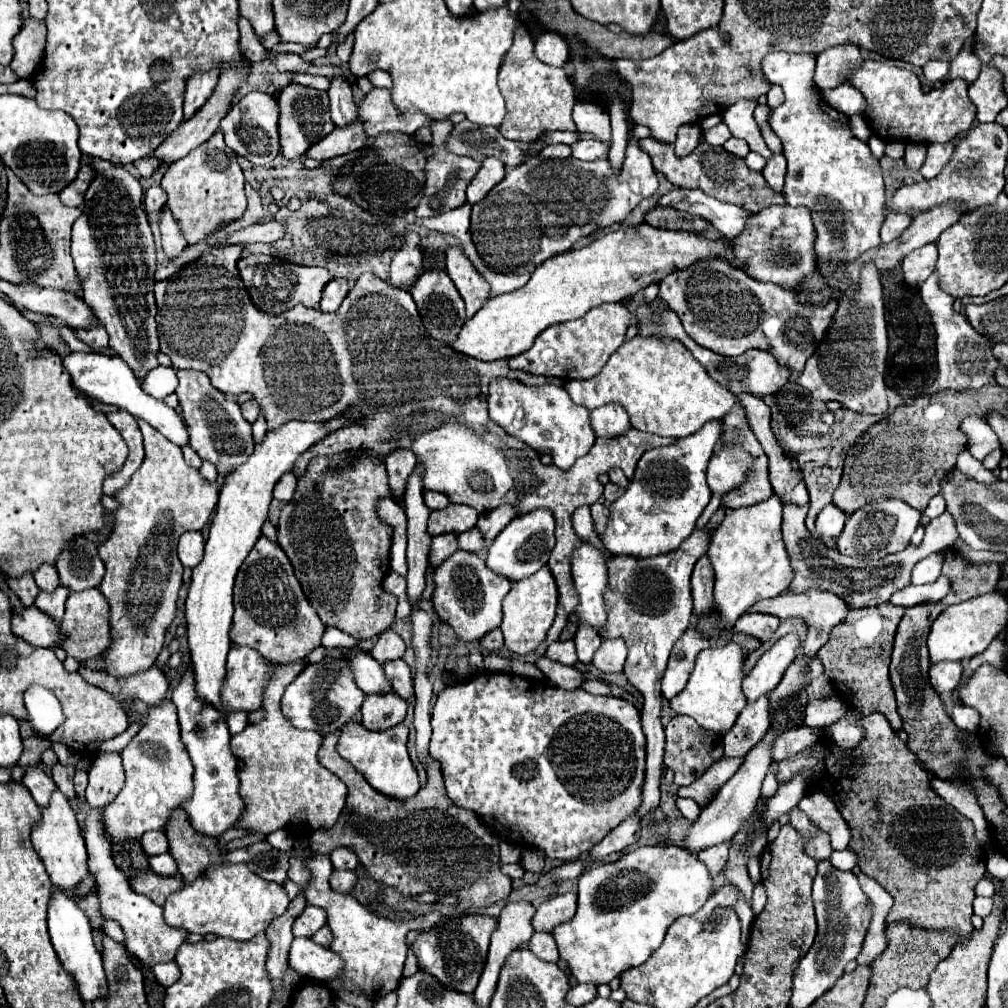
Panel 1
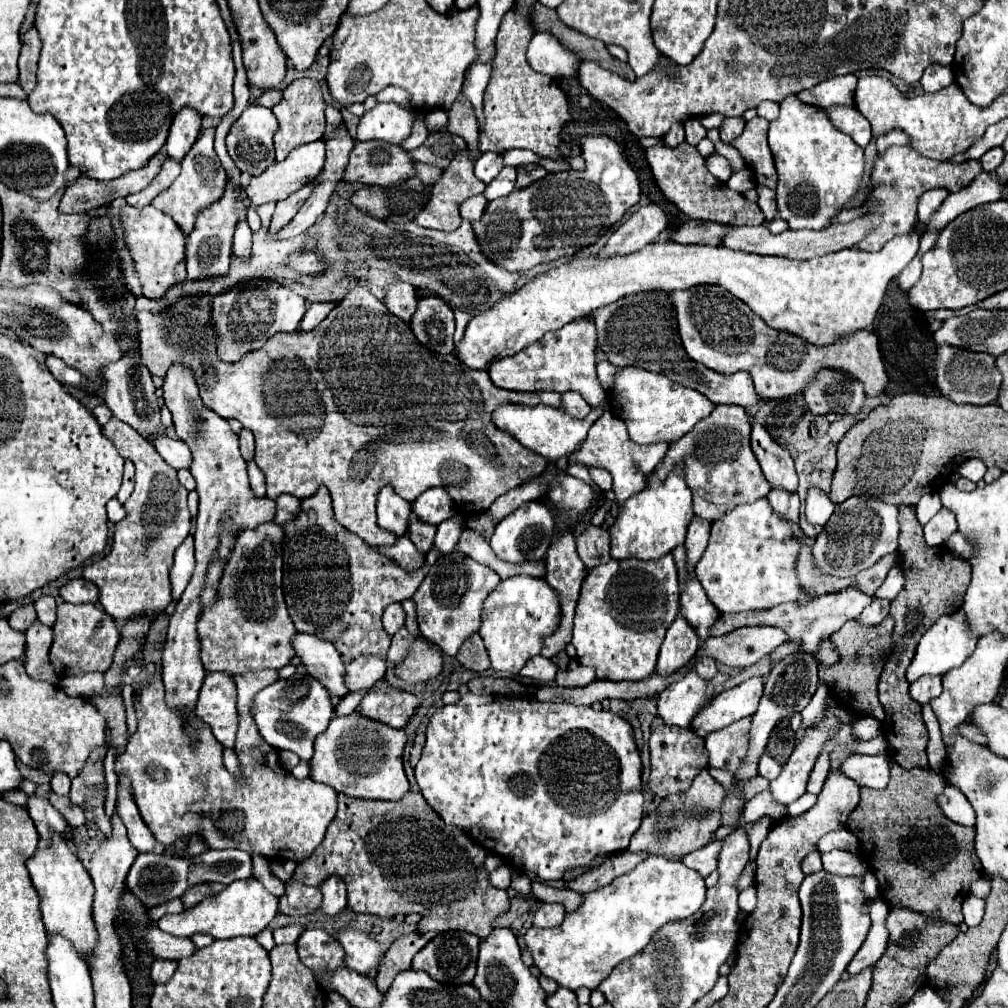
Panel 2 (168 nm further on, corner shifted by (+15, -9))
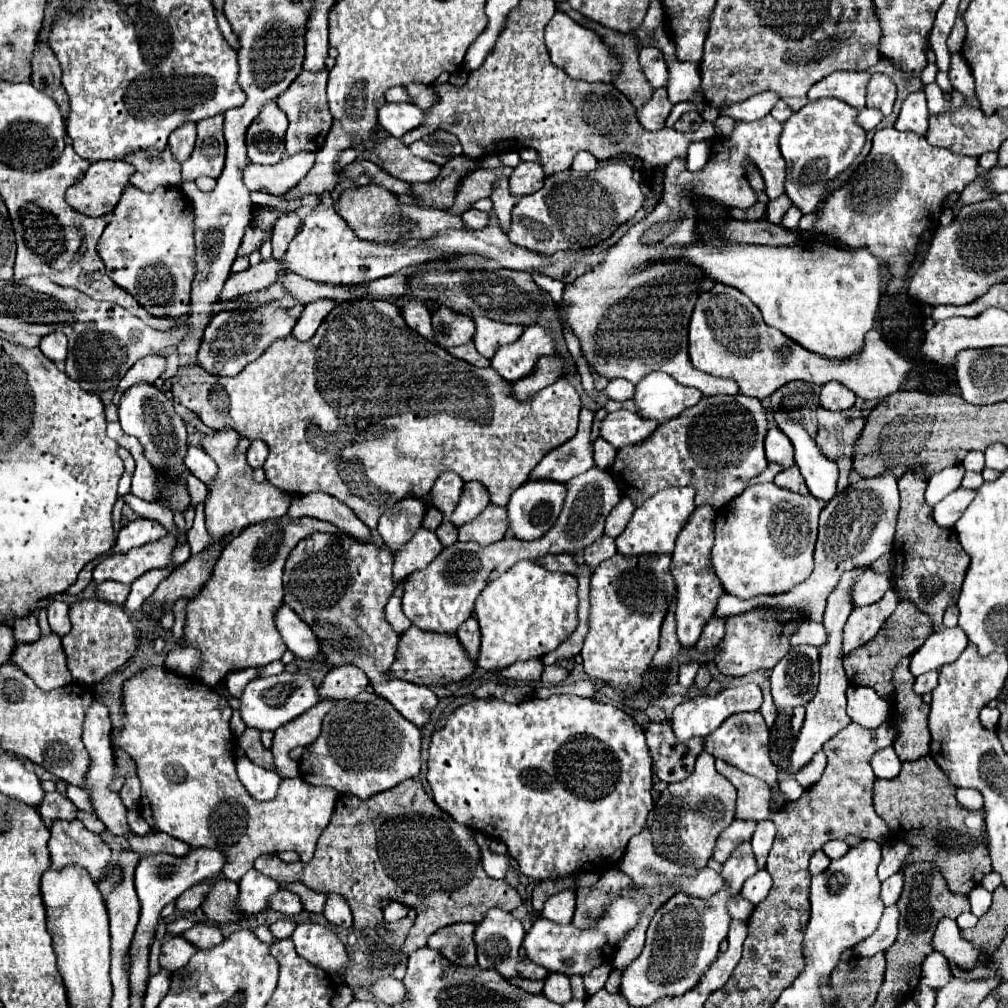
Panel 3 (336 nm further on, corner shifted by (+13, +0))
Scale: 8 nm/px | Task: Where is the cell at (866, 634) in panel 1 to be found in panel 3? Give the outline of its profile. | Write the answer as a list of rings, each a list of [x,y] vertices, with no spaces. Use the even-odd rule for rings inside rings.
[[[900,601],[896,611],[886,619],[884,627],[878,631],[878,635],[868,645],[862,645],[860,649],[844,657],[844,671],[848,675],[850,685],[874,687],[880,697],[890,695],[894,691],[894,683],[892,683],[894,667],[902,657],[910,657],[926,641],[926,637],[932,631],[934,627],[932,627],[932,621],[926,617],[926,613],[922,613],[920,609],[914,609],[910,601]]]

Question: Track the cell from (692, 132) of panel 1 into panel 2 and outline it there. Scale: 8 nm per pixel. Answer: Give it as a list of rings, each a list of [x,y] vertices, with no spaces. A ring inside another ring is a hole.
[[[674,124],[668,134],[662,138],[662,142],[668,146],[668,148],[676,148],[678,144],[684,142],[684,126],[682,124]]]

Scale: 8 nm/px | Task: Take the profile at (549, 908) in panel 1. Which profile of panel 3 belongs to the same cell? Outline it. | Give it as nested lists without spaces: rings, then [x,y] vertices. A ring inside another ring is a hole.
[[[564,889],[564,891],[552,895],[544,903],[542,917],[550,919],[550,921],[556,921],[556,923],[570,923],[572,915],[574,915],[574,905],[576,905],[574,889]]]

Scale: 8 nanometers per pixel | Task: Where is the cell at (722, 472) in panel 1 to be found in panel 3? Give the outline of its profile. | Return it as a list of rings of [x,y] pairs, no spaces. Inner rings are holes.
[[[696,507],[690,515],[690,521],[682,527],[682,533],[676,539],[676,551],[672,553],[672,577],[678,589],[678,639],[682,645],[694,647],[700,639],[704,625],[714,617],[714,609],[718,605],[718,597],[724,593],[722,583],[718,581],[714,567],[710,565],[710,549],[714,545],[714,517],[716,511],[706,507]]]

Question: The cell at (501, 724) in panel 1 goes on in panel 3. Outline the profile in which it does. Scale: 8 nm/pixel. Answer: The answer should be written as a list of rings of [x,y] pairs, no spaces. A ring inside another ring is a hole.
[[[554,695],[550,699],[530,697],[522,703],[504,703],[498,699],[474,699],[462,707],[458,707],[446,721],[442,731],[436,731],[430,743],[430,757],[428,757],[428,783],[434,793],[434,801],[440,809],[452,815],[454,821],[468,825],[472,831],[480,831],[486,837],[494,837],[506,843],[508,855],[518,863],[522,875],[538,881],[546,879],[562,879],[572,873],[606,873],[622,861],[626,851],[628,839],[640,833],[646,827],[646,817],[654,807],[652,801],[652,757],[648,753],[644,729],[624,711],[598,703],[592,699],[582,699],[576,695]]]

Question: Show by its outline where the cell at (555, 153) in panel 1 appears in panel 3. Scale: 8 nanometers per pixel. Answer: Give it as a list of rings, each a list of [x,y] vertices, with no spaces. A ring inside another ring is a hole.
[[[522,161],[518,167],[514,167],[514,173],[510,177],[510,195],[524,197],[530,193],[536,193],[542,187],[544,173],[538,163],[526,163]]]

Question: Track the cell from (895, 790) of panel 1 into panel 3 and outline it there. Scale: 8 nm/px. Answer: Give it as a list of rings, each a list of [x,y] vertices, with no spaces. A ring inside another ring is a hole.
[[[926,755],[926,757],[918,759],[918,761],[902,763],[902,771],[900,771],[900,775],[898,775],[896,779],[890,779],[890,781],[878,779],[878,781],[876,781],[876,785],[874,785],[874,809],[876,809],[876,813],[888,823],[888,827],[890,827],[890,835],[888,835],[888,839],[890,839],[890,841],[904,841],[904,843],[908,843],[908,845],[914,847],[914,851],[908,855],[906,865],[910,865],[910,863],[914,863],[914,861],[932,861],[932,863],[936,863],[936,865],[942,869],[942,875],[946,877],[946,883],[948,883],[948,887],[950,887],[952,893],[968,895],[974,887],[980,885],[982,877],[988,875],[988,873],[992,871],[992,865],[990,865],[990,853],[988,853],[988,849],[986,849],[986,823],[984,823],[984,817],[986,817],[986,815],[984,815],[984,809],[980,809],[980,811],[968,811],[968,809],[964,809],[962,805],[958,805],[954,793],[956,793],[956,787],[948,781],[948,777],[946,777],[944,771],[936,765],[936,761],[934,761],[930,755]]]

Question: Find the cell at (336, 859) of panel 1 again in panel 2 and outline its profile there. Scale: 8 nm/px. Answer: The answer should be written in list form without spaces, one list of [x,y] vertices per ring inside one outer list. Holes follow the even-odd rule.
[[[330,876],[320,884],[320,890],[324,894],[322,910],[330,916],[338,914],[346,906],[346,882],[340,880],[340,876]]]

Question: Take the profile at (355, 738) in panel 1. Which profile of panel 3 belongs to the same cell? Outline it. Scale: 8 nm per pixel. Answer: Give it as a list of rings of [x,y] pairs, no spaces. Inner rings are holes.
[[[362,691],[354,699],[338,701],[326,713],[320,737],[304,749],[298,765],[300,765],[300,777],[306,779],[306,783],[310,785],[322,785],[338,793],[350,793],[350,795],[356,795],[358,799],[368,799],[370,795],[382,793],[398,785],[400,781],[408,777],[416,777],[420,773],[420,767],[422,767],[420,729],[412,725],[408,719],[404,719],[394,709],[394,705],[390,705],[390,701],[386,701],[384,697]]]

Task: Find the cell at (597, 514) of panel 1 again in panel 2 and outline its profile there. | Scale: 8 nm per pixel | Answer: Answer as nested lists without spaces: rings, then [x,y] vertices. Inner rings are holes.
[[[588,522],[588,526],[576,538],[576,548],[588,570],[610,560],[610,536],[604,528],[594,526],[592,522]]]

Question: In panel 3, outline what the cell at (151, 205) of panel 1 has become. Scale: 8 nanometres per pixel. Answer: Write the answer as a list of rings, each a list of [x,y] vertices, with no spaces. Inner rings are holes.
[[[140,149],[138,153],[130,153],[124,161],[134,165],[134,177],[130,183],[146,193],[156,189],[158,185],[178,185],[182,181],[180,163],[172,157],[170,149]]]

